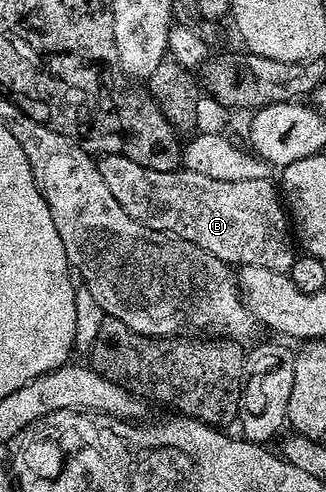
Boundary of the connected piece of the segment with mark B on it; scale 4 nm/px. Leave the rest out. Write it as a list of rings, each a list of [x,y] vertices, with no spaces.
[[[119,155],[101,156],[97,164],[100,177],[104,177],[124,213],[145,227],[163,231],[175,239],[192,241],[192,245],[200,245],[200,249],[208,249],[220,261],[239,268],[259,267],[283,273],[292,269],[296,239],[279,188],[275,184],[273,187],[270,179],[216,181],[216,177],[204,177],[204,173],[185,169],[148,169]]]

